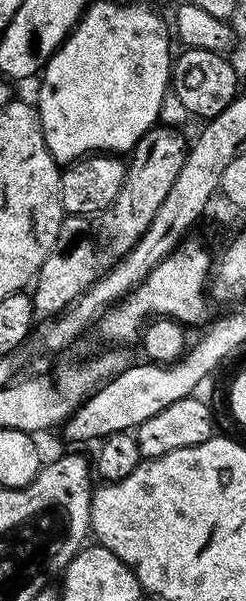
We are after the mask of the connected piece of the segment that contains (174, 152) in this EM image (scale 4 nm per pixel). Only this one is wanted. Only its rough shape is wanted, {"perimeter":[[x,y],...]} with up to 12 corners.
{"perimeter":[[155,124],[129,151],[102,239],[55,249],[34,313],[67,310],[138,243],[184,168],[188,138]]}

